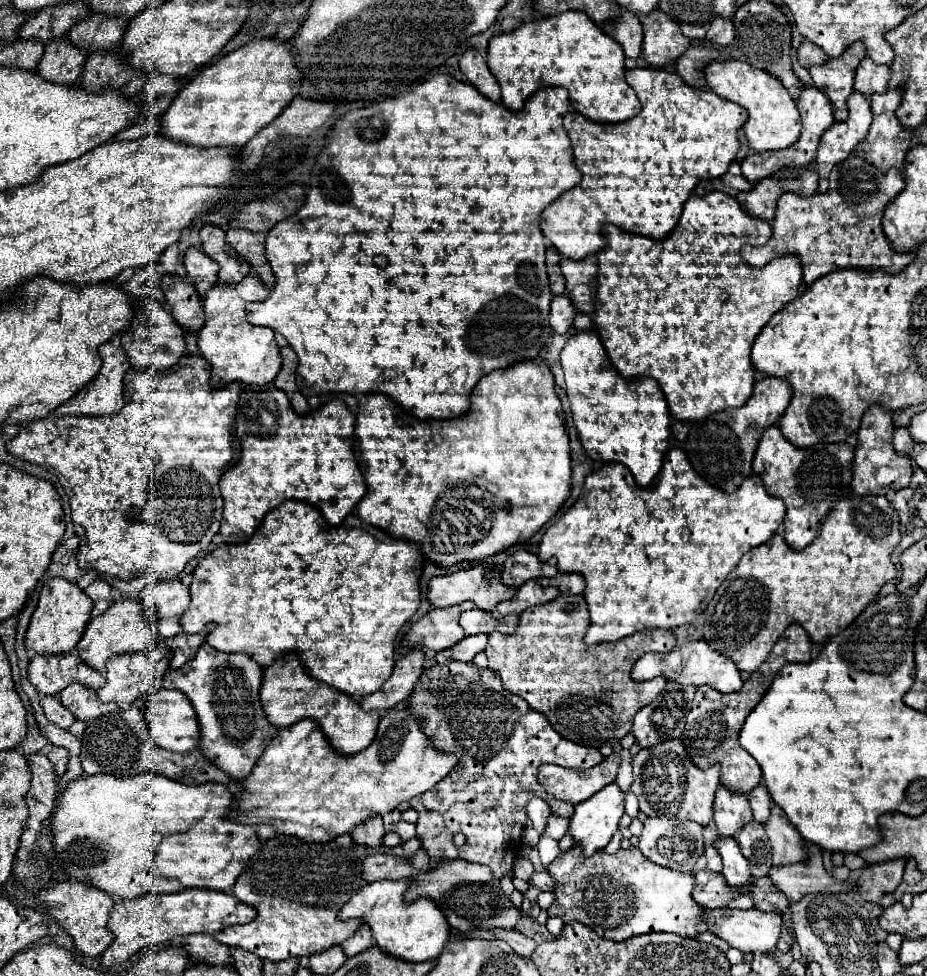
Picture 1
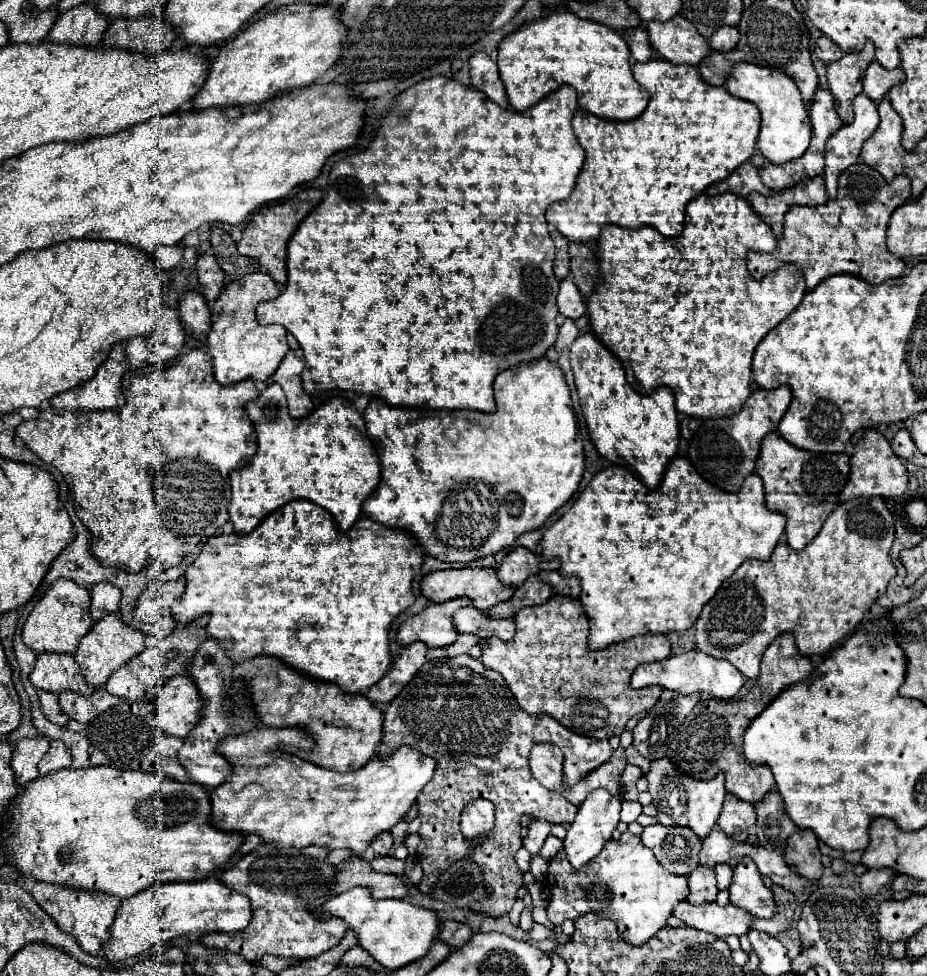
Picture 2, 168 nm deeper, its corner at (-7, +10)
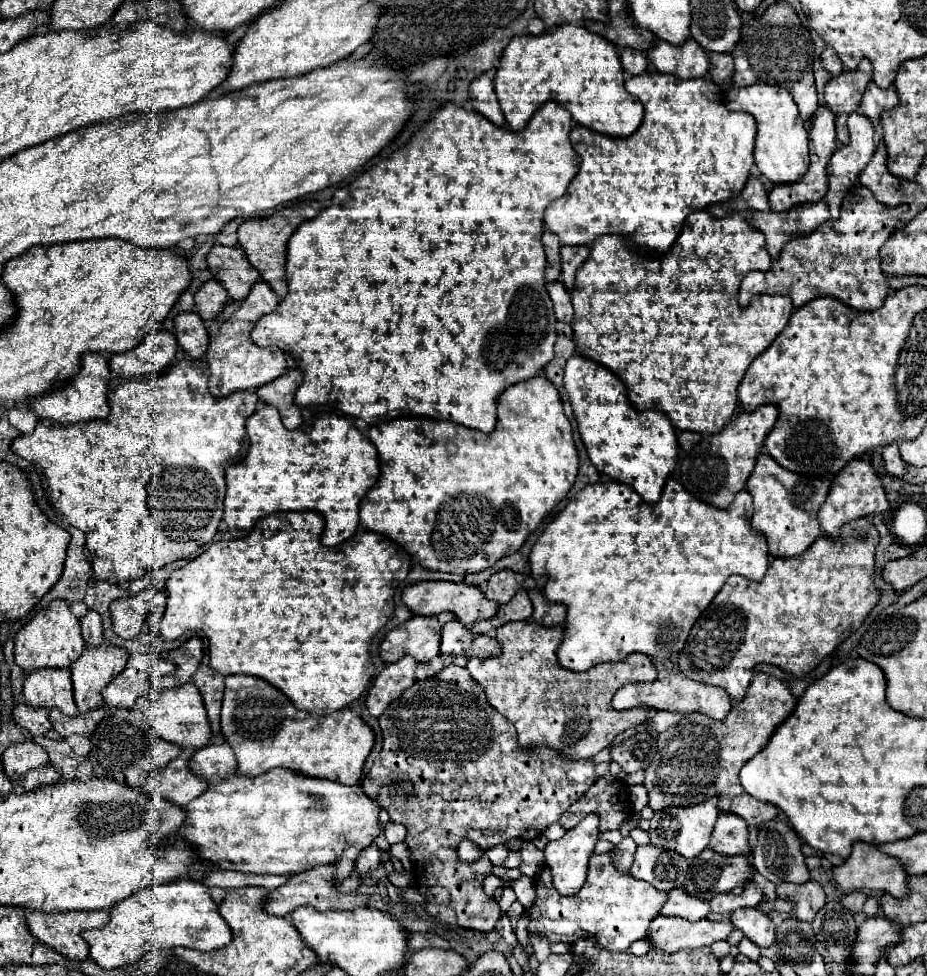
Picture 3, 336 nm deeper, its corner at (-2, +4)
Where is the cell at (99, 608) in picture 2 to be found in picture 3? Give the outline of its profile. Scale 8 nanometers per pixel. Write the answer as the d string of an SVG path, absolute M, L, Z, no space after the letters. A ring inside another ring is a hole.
M89 611L81 619L81 635L87 643L87 647L99 647L103 645L103 627L101 627L101 615L95 611Z

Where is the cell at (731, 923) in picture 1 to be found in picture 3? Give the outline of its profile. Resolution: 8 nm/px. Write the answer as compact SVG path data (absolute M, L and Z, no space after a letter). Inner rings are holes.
M657 915L649 925L647 939L651 947L657 951L681 951L681 949L697 949L705 945L713 945L715 941L725 941L733 931L733 923L729 919L723 921L687 921L681 917L663 917Z

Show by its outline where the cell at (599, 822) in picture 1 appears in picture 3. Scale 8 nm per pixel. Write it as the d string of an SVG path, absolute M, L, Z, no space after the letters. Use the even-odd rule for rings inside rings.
M587 815L585 819L579 821L577 827L569 829L559 841L549 841L543 849L545 855L545 865L551 869L553 873L553 885L555 889L569 897L569 895L577 895L577 891L583 887L585 883L585 875L587 875L587 863L589 857L593 855L593 847L597 843L597 835L599 835L599 817L597 815Z

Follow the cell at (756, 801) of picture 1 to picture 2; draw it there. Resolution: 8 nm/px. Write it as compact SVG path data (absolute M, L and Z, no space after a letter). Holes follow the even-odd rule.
M772 789L772 793L768 793L762 801L758 801L756 813L758 823L754 833L762 847L784 847L790 833L798 829L786 815L782 797L778 795L776 789Z

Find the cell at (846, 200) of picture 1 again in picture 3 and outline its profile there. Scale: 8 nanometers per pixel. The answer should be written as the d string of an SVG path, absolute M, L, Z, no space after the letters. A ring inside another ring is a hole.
M863 185L853 187L843 199L841 217L837 220L838 222L825 222L815 233L791 239L783 247L781 257L777 261L773 261L771 271L767 271L767 273L751 271L745 275L745 279L741 281L741 289L739 289L739 305L747 307L753 295L789 295L793 299L795 307L801 307L801 305L809 303L811 299L833 297L833 299L839 299L841 303L845 303L847 307L853 307L855 311L875 311L877 307L881 307L881 303L889 291L887 277L879 267L879 249L885 243L885 239L897 229L897 223L899 223L903 211L905 211L903 207L885 207L885 205L877 203L873 193Z

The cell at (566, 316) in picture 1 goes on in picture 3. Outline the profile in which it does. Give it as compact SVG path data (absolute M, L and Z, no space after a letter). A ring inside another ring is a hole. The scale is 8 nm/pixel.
M553 281L553 283L547 283L547 293L553 301L553 307L555 307L555 317L559 321L565 321L565 323L571 323L573 321L573 305L571 305L571 295L565 291L563 283L561 281Z

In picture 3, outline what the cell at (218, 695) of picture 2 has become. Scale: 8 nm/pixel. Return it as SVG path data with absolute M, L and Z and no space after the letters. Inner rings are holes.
M183 753L181 757L173 759L161 773L151 773L139 791L147 795L159 793L173 805L185 807L191 799L199 797L205 791L205 787L207 783L203 779L197 779L193 773L189 773L187 757Z

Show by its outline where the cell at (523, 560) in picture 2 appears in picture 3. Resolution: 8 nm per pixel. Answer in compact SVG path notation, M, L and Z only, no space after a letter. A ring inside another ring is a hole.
M503 569L503 571L497 571L491 575L489 583L487 583L487 599L503 605L503 603L509 603L511 597L521 591L521 589L533 589L535 587L535 581L523 573L515 573L515 571L509 571L509 569Z

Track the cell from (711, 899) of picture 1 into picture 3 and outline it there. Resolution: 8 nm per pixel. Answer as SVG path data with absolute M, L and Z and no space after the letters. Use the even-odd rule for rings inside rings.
M673 889L667 893L667 901L659 911L661 915L677 915L689 921L701 921L709 913L709 903L687 895L683 889Z

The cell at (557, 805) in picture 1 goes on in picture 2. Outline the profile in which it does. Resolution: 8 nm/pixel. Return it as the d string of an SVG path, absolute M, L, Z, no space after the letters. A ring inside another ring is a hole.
M460 655L454 659L446 659L446 661L426 661L422 665L422 669L418 671L418 675L414 677L414 681L410 681L410 685L406 685L406 689L402 689L402 693L398 693L398 697L394 697L394 701L388 705L388 719L386 719L386 711L384 711L384 739L382 739L378 753L382 757L388 757L394 749L398 749L398 745L414 745L420 753L426 753L438 761L438 769L436 769L432 781L418 795L418 815L422 819L422 827L418 831L422 837L422 843L418 845L418 861L424 869L424 877L418 885L420 891L424 891L424 893L430 891L430 887L436 883L436 877L442 871L450 869L450 865L456 863L458 859L472 857L484 873L486 889L492 891L492 899L484 901L480 905L480 911L486 915L498 917L498 915L506 915L512 909L512 905L516 901L516 891L520 889L522 875L524 875L514 861L516 851L522 847L522 837L520 837L522 815L530 813L536 819L548 819L552 823L572 823L576 817L576 811L578 811L578 807L568 803L562 795L548 791L532 777L528 757L530 757L530 749L536 743L554 743L562 749L562 753L566 757L564 759L564 781L568 785L574 785L582 775L586 775L588 771L606 763L614 751L606 739L582 737L578 733L568 731L558 721L554 721L554 717L546 715L546 713L530 715L530 713L518 709L518 701L514 701L504 677L492 669L486 669L480 663L480 659L474 659L470 655ZM478 797L490 799L494 803L496 827L486 837L482 847L476 847L474 851L470 851L470 845L466 843L466 839L460 833L460 813L462 813L464 805L468 805L470 801L474 801Z

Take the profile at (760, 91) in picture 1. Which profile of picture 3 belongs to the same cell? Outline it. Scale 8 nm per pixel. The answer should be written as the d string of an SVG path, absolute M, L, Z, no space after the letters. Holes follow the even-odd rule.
M755 83L741 89L729 89L725 93L725 105L729 111L751 113L757 121L757 139L755 139L755 165L759 171L775 185L787 185L799 181L809 167L807 151L807 129L799 117L793 97L783 87L771 87L765 83Z

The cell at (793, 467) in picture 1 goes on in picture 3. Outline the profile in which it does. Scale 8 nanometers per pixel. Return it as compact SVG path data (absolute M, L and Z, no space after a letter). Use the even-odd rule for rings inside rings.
M767 453L757 457L755 469L747 481L747 491L753 497L753 517L751 527L767 539L769 555L773 557L795 557L801 555L819 535L821 527L817 521L817 511L829 495L829 481L811 479L777 467Z

